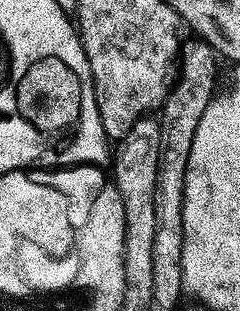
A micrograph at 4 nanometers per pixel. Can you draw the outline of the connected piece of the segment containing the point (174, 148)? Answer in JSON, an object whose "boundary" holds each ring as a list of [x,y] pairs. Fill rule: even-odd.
{"boundary":[[[193,38],[194,40],[188,42],[185,41],[181,47],[180,57],[180,75],[175,85],[175,88],[169,94],[169,98],[164,105],[164,113],[166,112],[166,120],[168,122],[168,128],[166,130],[166,145],[165,153],[169,156],[174,156],[177,161],[189,162],[189,156],[192,154],[193,141],[196,138],[197,129],[200,126],[201,118],[208,110],[209,104],[214,100],[216,91],[216,64],[218,56],[212,46],[207,42]]]}

